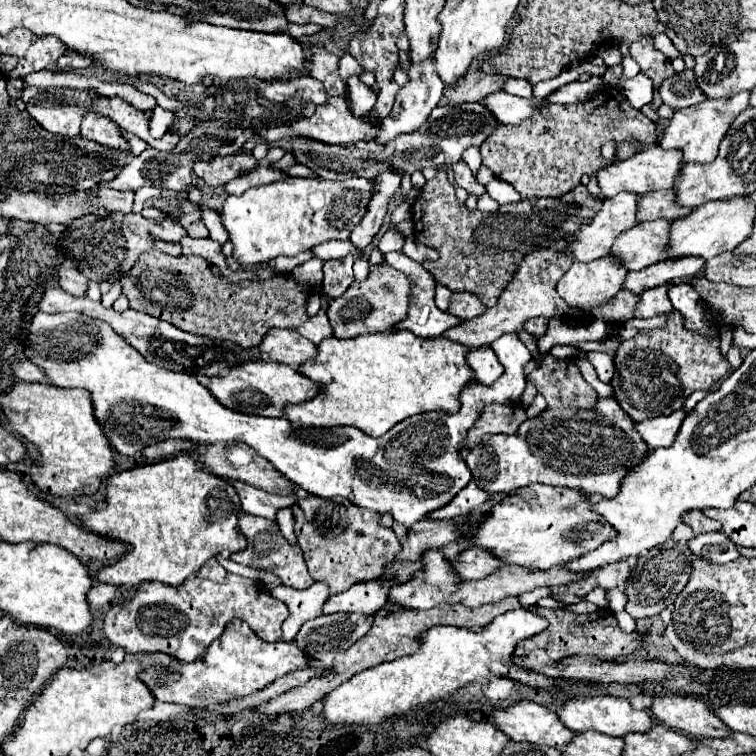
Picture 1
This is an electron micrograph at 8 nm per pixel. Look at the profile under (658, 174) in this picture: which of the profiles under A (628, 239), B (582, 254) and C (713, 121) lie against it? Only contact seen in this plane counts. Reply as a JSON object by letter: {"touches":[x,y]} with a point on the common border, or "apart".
{"A":"apart","B":{"touches":[621,192]},"C":{"touches":[671,149]}}

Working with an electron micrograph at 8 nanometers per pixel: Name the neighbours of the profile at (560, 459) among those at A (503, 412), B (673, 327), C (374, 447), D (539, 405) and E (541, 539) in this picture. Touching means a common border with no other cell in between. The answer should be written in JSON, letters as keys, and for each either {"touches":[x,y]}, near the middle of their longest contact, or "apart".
{"A":{"touches":[496,433]},"B":{"touches":[622,408]},"C":{"touches":[471,476]},"D":{"touches":[538,414]},"E":{"touches":[551,485]}}

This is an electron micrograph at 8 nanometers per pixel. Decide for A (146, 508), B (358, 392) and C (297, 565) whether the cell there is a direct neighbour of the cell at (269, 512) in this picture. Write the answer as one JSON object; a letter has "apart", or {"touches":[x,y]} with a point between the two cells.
{"A":{"touches":[236,493]},"B":"apart","C":{"touches":[257,515]}}

